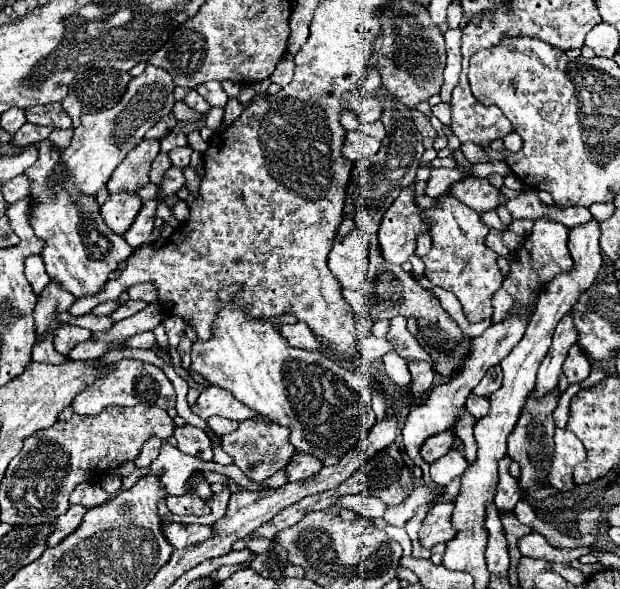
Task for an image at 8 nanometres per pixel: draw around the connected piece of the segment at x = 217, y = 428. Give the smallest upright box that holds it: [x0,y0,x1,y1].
[207,417,237,435]

